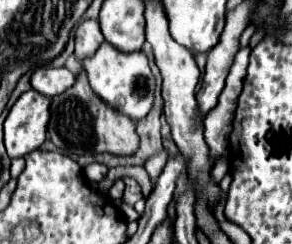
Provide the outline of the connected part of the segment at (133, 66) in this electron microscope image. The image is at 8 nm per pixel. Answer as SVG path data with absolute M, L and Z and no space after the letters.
M103 42L99 50L83 60L83 68L89 76L89 84L97 96L101 96L105 102L109 102L119 112L127 114L131 120L141 120L147 116L153 104L153 90L155 90L155 78L149 70L147 56L143 52L131 52L125 54L111 46L109 42Z

